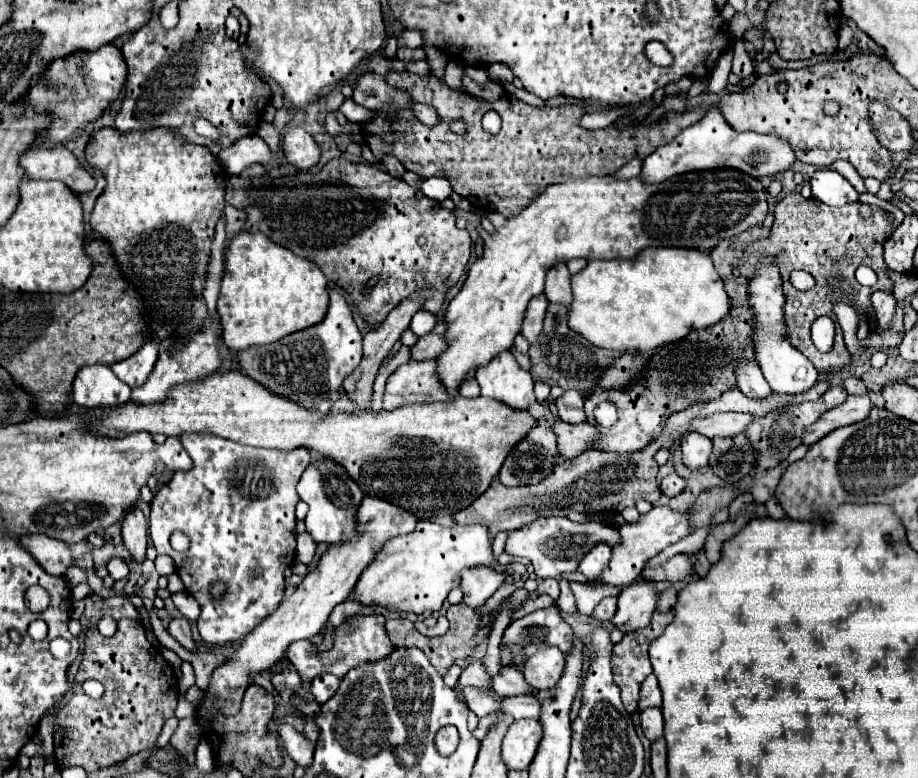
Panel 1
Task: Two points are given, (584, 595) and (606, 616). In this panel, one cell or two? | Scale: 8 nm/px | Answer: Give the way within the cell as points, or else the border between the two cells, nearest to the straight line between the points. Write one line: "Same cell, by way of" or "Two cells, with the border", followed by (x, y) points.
Two cells, with the border (591, 614), (594, 611), (594, 608), (600, 603), (600, 600), (602, 600), (602, 598), (611, 595), (618, 595)

